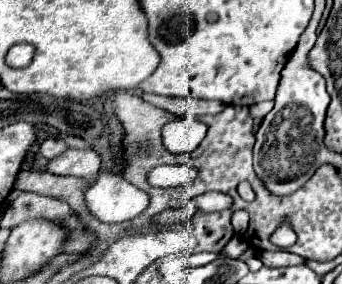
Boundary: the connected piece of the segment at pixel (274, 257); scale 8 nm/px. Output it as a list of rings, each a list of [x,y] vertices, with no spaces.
[[[278,249],[278,251],[262,251],[260,259],[262,259],[264,267],[290,267],[290,265],[306,263],[304,257],[298,257],[294,253],[282,251],[282,249]]]

